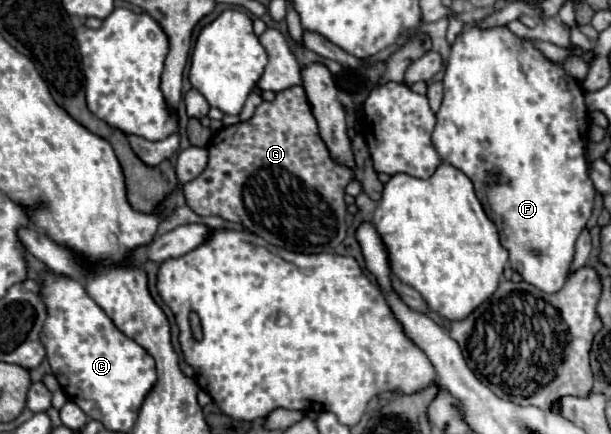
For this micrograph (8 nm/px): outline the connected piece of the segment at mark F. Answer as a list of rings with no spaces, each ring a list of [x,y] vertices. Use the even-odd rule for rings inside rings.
[[[478,25],[466,27],[460,35],[456,35],[454,43],[450,45],[450,53],[446,59],[446,71],[444,71],[444,99],[442,105],[436,113],[436,127],[432,131],[432,145],[438,151],[438,155],[442,157],[444,163],[454,165],[456,169],[460,169],[462,173],[466,173],[476,189],[478,199],[484,205],[484,211],[488,215],[488,219],[496,225],[498,233],[500,233],[500,243],[504,249],[508,249],[510,253],[510,265],[516,273],[522,275],[524,281],[528,281],[530,285],[538,287],[540,291],[546,293],[554,293],[560,291],[566,275],[570,271],[572,265],[572,257],[574,257],[574,243],[580,235],[580,231],[586,227],[586,221],[592,215],[592,207],[594,207],[594,185],[588,177],[588,161],[584,157],[584,149],[586,149],[586,141],[588,141],[588,111],[584,105],[584,93],[578,85],[578,81],[570,75],[566,75],[566,71],[562,69],[562,65],[548,61],[536,47],[532,41],[528,39],[520,39],[516,37],[508,27],[488,27],[482,29]]]

